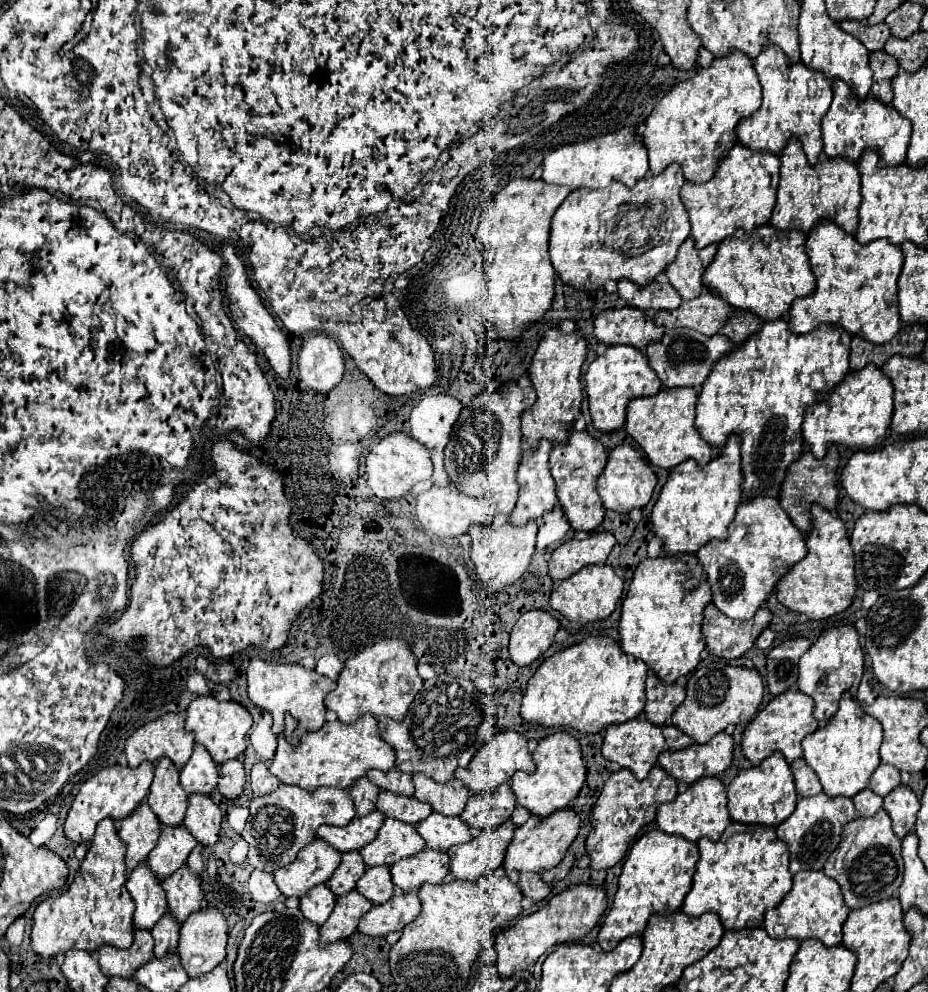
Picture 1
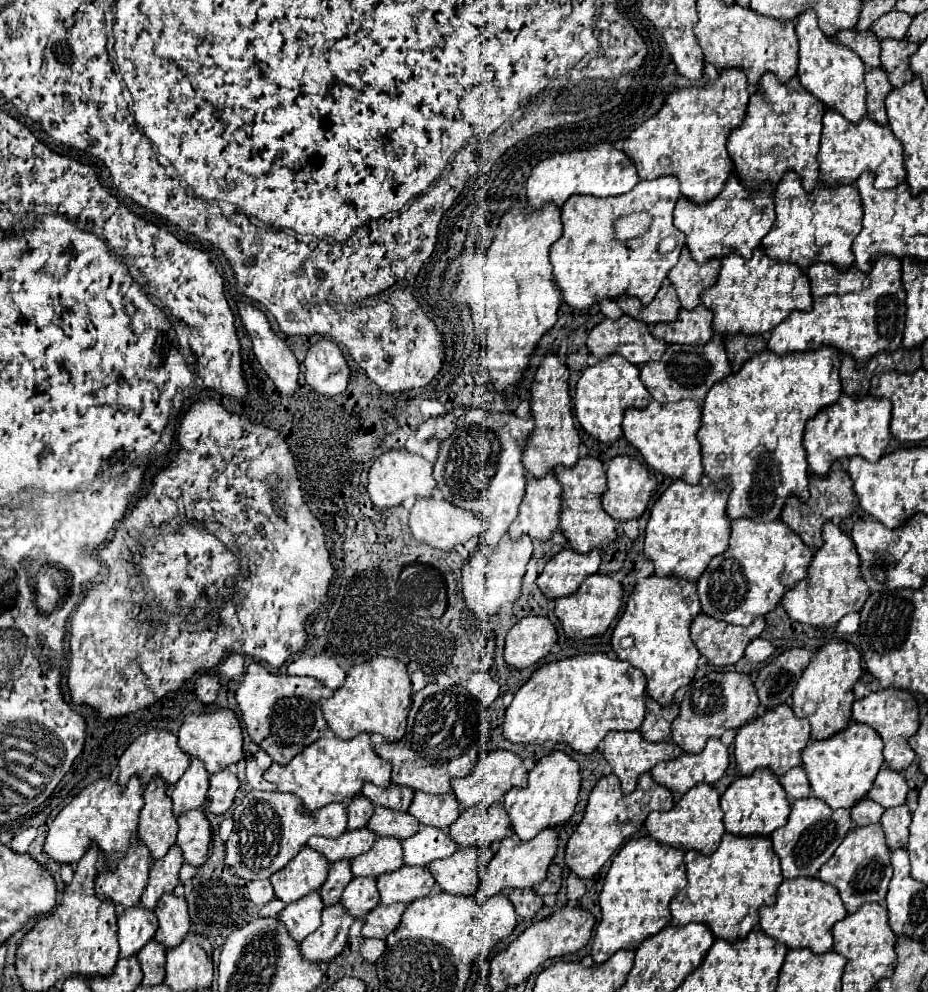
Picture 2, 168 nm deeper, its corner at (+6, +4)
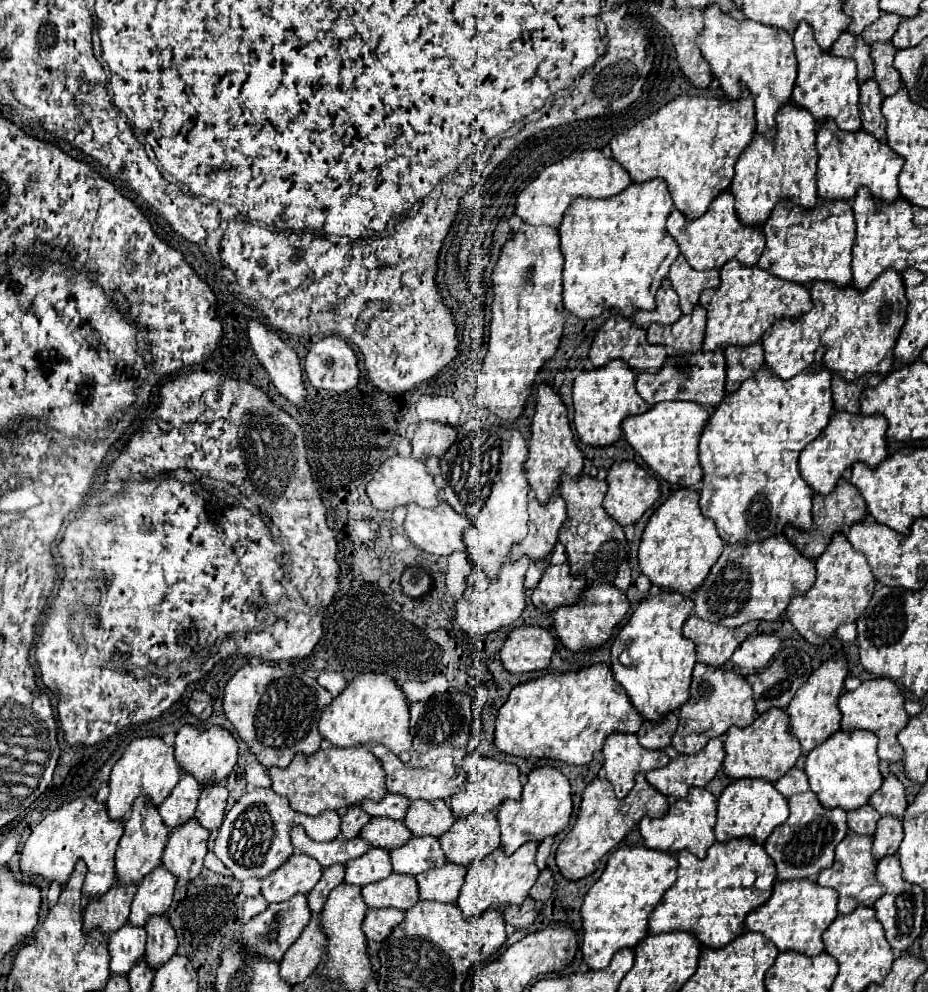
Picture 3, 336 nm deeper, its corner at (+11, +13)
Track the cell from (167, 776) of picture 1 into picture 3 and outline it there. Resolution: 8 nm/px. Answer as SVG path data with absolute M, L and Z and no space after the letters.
M138 796L132 804L130 818L124 824L124 836L118 842L116 850L116 878L120 884L132 884L140 882L152 868L156 868L162 862L162 852L166 848L168 840L168 828L164 828L164 822L158 816L158 808L146 798Z

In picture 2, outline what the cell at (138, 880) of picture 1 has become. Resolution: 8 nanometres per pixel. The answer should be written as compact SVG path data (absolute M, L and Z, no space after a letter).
M137 905L137 909L127 909L119 917L119 931L117 931L121 947L119 957L125 959L137 955L145 947L145 943L153 939L155 931L157 931L157 917L153 911L143 909L141 905Z

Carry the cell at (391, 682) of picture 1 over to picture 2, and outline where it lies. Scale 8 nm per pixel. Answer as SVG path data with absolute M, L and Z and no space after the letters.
M375 657L369 665L357 665L347 673L347 681L333 697L321 701L323 717L339 739L353 739L359 733L379 733L385 741L399 741L405 735L411 709L411 681L405 663L391 657Z

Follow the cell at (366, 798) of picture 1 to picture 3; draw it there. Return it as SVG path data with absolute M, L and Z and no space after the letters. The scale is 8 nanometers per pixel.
M346 808L346 812L342 814L342 838L358 836L368 820L370 816L362 808Z

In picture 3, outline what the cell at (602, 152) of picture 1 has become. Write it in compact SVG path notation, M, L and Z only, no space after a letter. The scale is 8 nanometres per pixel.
M582 150L574 152L572 156L558 160L556 164L550 164L536 176L518 196L516 200L516 214L528 222L528 224L548 224L548 226L560 226L562 214L568 208L568 204L576 196L590 196L590 198L610 198L622 192L632 180L628 180L628 172L612 160L612 156L604 156L602 150Z

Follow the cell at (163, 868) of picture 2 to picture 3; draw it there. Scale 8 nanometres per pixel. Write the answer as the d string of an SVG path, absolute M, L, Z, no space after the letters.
M160 864L160 868L154 868L138 886L138 892L132 902L130 920L136 926L144 926L148 916L152 914L164 914L172 902L172 894L176 888L176 878Z

